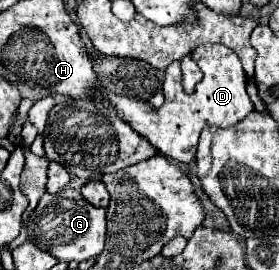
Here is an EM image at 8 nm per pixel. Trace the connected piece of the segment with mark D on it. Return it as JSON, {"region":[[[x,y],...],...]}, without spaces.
{"region":[[[202,45],[202,47],[196,47],[196,51],[192,51],[190,59],[198,63],[198,67],[204,73],[204,79],[196,85],[196,91],[192,95],[186,95],[180,85],[180,77],[182,77],[180,63],[170,63],[164,77],[166,99],[160,109],[152,109],[148,103],[138,101],[138,99],[114,95],[106,89],[98,93],[110,107],[118,111],[118,115],[122,115],[126,123],[130,123],[132,129],[144,135],[158,149],[160,155],[174,159],[178,163],[184,163],[184,165],[196,159],[196,145],[198,145],[198,135],[202,127],[206,125],[230,127],[254,111],[254,103],[250,101],[246,93],[246,75],[234,51],[230,51],[224,45]]]}

